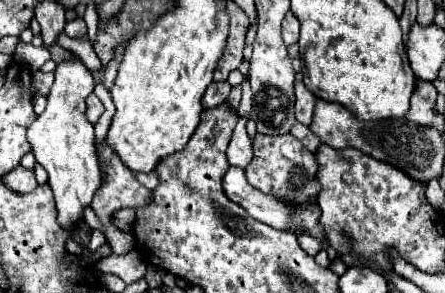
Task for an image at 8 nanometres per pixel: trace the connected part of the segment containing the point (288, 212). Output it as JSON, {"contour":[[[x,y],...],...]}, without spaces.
{"contour":[[[231,167],[225,177],[223,177],[223,189],[227,193],[227,197],[235,203],[239,203],[241,207],[247,209],[247,213],[251,213],[251,217],[255,217],[257,221],[273,227],[273,229],[281,229],[281,231],[291,231],[295,235],[311,235],[315,237],[321,247],[329,249],[329,239],[327,235],[323,233],[323,225],[319,223],[319,215],[321,215],[321,209],[317,207],[317,201],[315,199],[307,199],[305,203],[289,203],[273,193],[261,193],[259,189],[251,187],[247,183],[247,177],[245,177],[245,171],[239,169],[239,167]]]}

